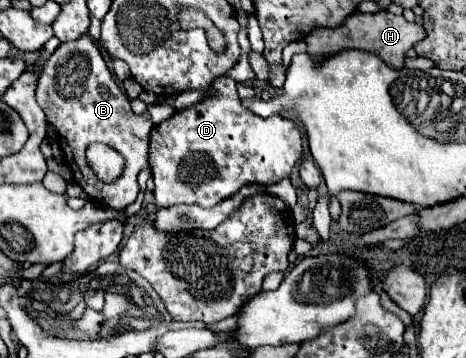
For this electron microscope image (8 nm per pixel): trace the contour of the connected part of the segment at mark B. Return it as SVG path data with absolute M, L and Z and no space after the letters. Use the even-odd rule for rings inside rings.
M83 34L73 42L61 44L51 54L39 74L37 102L43 108L47 122L57 130L59 144L65 154L65 166L71 170L73 180L77 180L77 184L87 192L87 196L115 210L125 210L131 202L135 202L139 194L137 176L143 168L149 166L147 152L153 122L149 114L133 114L125 92L113 80L105 58L101 56L97 44L89 38L89 34ZM93 142L113 146L127 160L127 168L117 182L99 182L93 170L89 168L85 160L85 150Z

